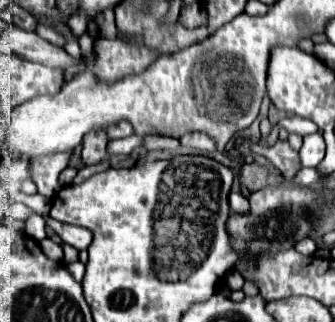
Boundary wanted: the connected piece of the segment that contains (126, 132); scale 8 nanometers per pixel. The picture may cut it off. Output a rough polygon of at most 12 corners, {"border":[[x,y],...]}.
{"border":[[122,121],[110,127],[110,139],[122,139],[134,135],[132,125]]}

